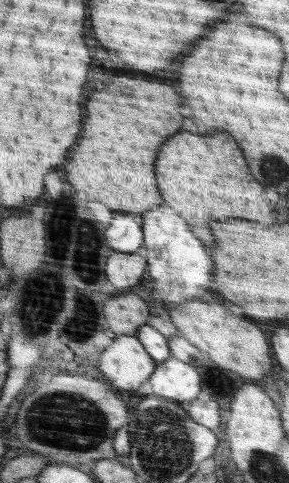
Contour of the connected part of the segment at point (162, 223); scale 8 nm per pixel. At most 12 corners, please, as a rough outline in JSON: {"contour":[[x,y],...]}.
{"contour":[[163,203],[142,220],[146,271],[169,309],[211,283],[213,261]]}

